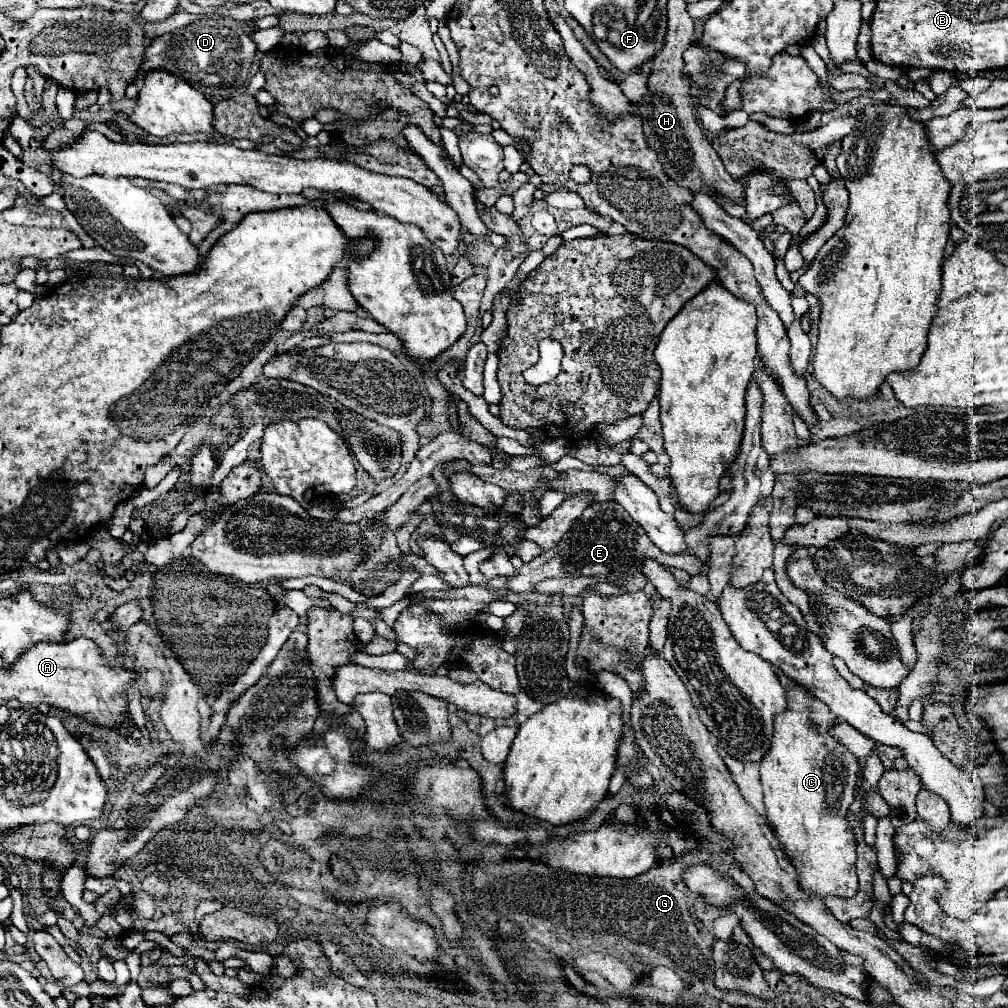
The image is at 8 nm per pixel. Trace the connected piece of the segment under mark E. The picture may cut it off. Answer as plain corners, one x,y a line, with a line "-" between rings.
598,503
584,509
582,517
572,525
572,529
562,537
560,545
554,549
538,555
534,561
524,563
520,569
516,569
516,575
510,577
508,589
510,593
526,593
534,591
534,585
550,579
550,577
592,577
602,575
608,579
608,583
618,585
622,593
632,593
638,589
644,589
644,577
640,577
640,571
636,569
636,557
654,557
662,565
672,565
678,569
684,569
690,575
702,575
704,573
704,561
700,561
694,555
674,555
668,557
666,553
660,553
652,541
648,541
648,535
632,517
628,517
626,509
620,507
620,503

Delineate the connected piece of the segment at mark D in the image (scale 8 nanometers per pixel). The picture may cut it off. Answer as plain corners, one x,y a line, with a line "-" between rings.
212,15
212,17
202,17
182,29
176,29
172,33
166,33
162,37
156,37
148,47
146,47
146,59
142,63
142,69
140,69
140,75
160,67
160,69
166,69
178,77
182,77
186,83
190,83
194,89
202,91
204,97
210,101
210,103
216,103
216,101
222,101
226,97
236,97
240,95
246,87
248,87
248,71
250,71
250,65
252,65
252,59
258,51
258,45
252,41
252,33
256,31
256,25
254,21
236,21
232,17
220,17
220,15

